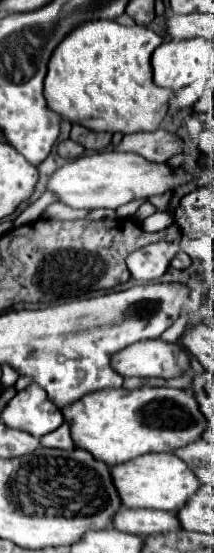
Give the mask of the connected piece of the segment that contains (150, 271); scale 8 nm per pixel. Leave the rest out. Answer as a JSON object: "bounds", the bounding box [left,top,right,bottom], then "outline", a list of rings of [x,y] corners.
{"bounds":[127,242,181,282],"outline":[[[155,242],[145,248],[139,248],[127,256],[127,266],[131,276],[137,282],[155,282],[159,280],[175,254],[181,250],[179,242]]]}

